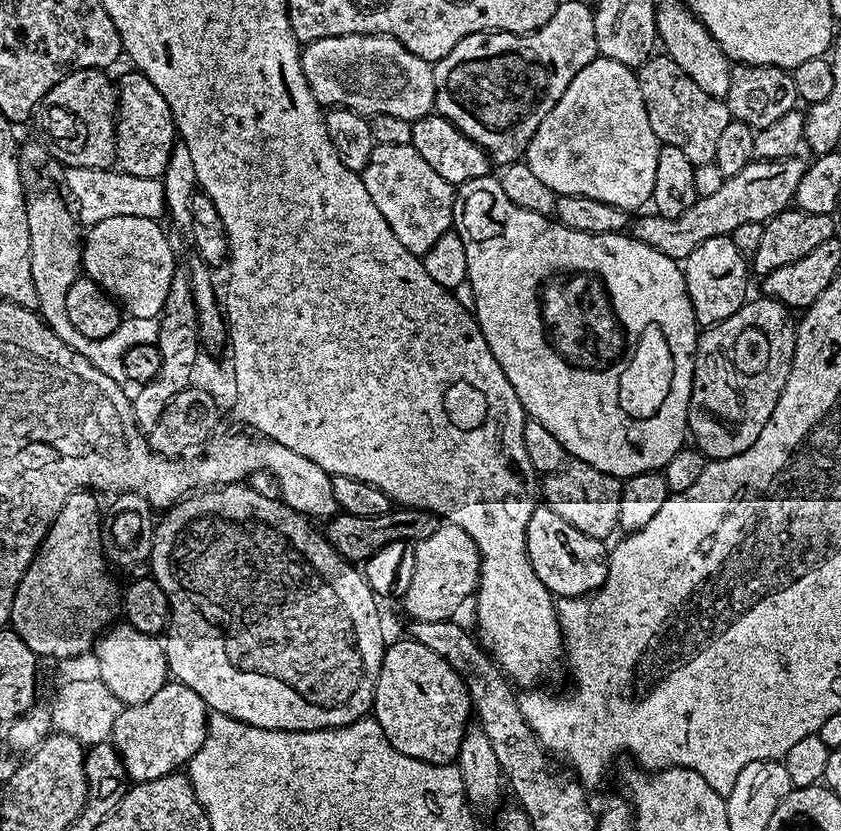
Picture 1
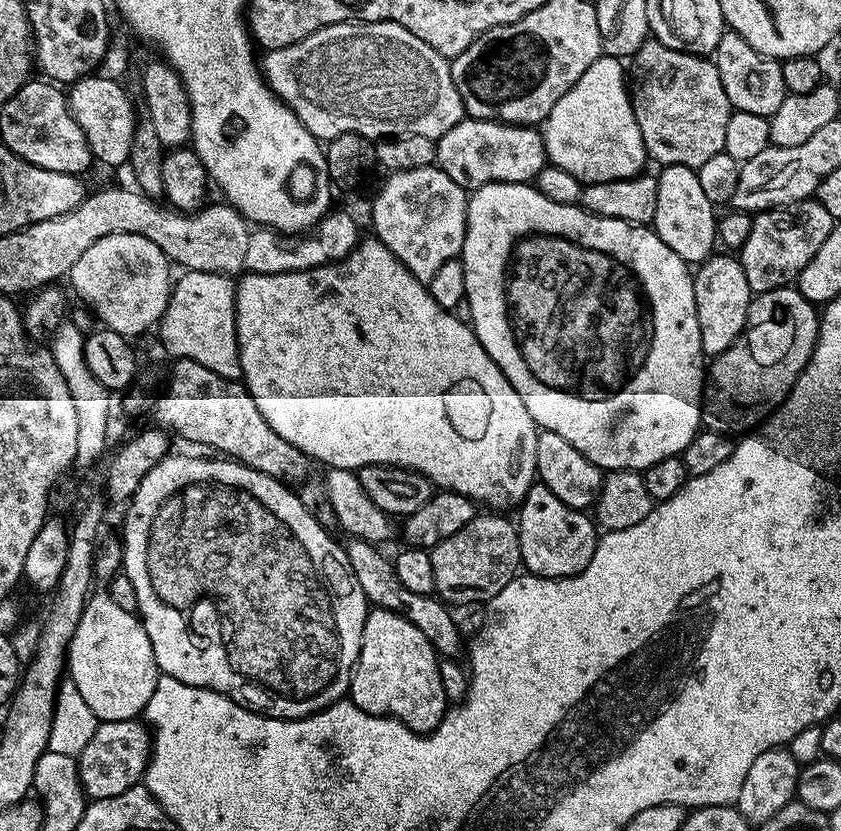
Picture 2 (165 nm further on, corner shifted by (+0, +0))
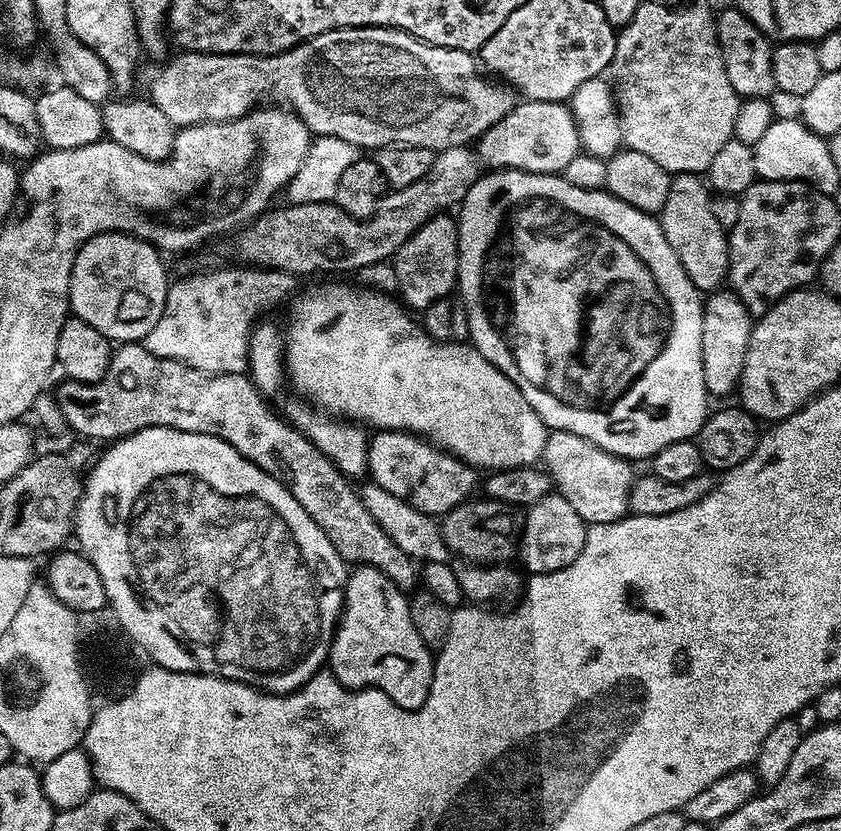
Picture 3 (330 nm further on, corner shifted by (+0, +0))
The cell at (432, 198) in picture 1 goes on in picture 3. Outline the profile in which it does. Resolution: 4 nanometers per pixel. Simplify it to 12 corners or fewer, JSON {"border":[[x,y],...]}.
{"border":[[427,220],[394,257],[399,291],[422,310],[458,284],[458,224]]}

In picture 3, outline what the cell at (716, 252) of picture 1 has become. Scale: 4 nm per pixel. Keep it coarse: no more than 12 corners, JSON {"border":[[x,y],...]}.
{"border":[[731,290],[703,301],[709,397],[737,391],[754,317]]}

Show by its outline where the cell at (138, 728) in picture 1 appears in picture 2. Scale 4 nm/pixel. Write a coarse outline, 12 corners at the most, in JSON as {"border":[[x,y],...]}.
{"border":[[139,719],[97,723],[76,762],[89,801],[137,787],[150,736]]}

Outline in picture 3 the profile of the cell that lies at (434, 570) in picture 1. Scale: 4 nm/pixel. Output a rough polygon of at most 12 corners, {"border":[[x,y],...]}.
{"border":[[487,498],[444,513],[449,553],[470,564],[513,559],[521,509]]}

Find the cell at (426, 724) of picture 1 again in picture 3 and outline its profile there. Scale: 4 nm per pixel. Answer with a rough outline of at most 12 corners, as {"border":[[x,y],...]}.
{"border":[[356,566],[327,667],[397,708],[430,694],[433,649],[409,597]]}

